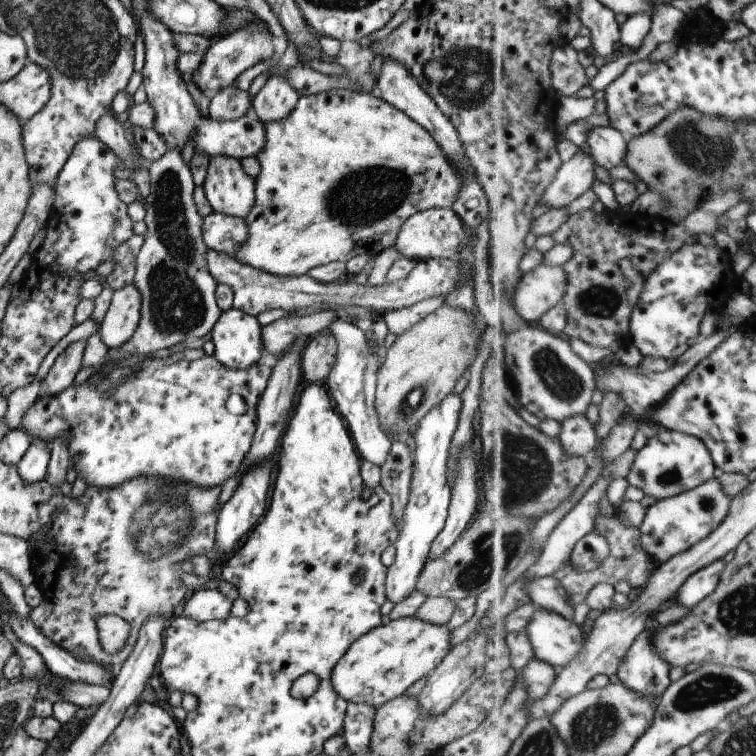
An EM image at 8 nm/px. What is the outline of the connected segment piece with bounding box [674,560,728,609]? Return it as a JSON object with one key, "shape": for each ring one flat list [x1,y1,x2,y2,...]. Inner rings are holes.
{"shape":[[716,560,714,564,706,566,686,581,674,601,694,609,716,592,727,566,724,560]]}

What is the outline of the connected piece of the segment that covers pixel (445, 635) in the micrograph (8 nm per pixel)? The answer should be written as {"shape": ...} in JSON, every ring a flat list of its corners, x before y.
{"shape":[[409,616,382,624,367,632,350,645,344,656,340,657,338,664,332,670,330,682,338,696,342,696,346,702,366,703,380,708,382,704,402,696,416,680,427,678,436,668,448,652,450,652,451,631,447,624,430,624,416,616]]}

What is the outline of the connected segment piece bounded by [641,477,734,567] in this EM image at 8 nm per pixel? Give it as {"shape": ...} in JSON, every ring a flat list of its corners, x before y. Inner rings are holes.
{"shape":[[718,477,690,492,659,501,649,510,646,522,641,526,642,544,661,567,708,539,728,518,733,502,733,496,726,492]]}

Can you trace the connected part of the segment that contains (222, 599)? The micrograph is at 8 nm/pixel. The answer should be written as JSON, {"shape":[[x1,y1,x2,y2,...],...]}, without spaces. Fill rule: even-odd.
{"shape":[[198,589,189,593,179,609,179,614,192,620,204,622,230,616,232,603,216,589]]}

